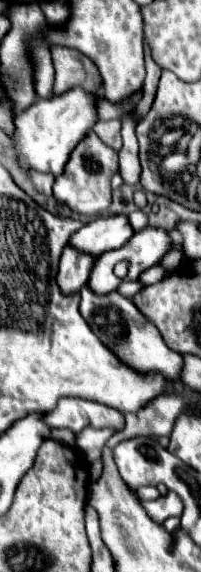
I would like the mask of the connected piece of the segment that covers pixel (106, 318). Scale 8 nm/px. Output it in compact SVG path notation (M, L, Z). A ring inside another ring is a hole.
M88 287L80 289L80 297L80 315L86 319L94 335L98 335L98 339L102 339L102 343L108 345L122 361L142 373L158 371L166 379L180 377L182 357L164 343L158 329L138 311L130 299L122 297L118 291L112 291L110 295L96 295Z

